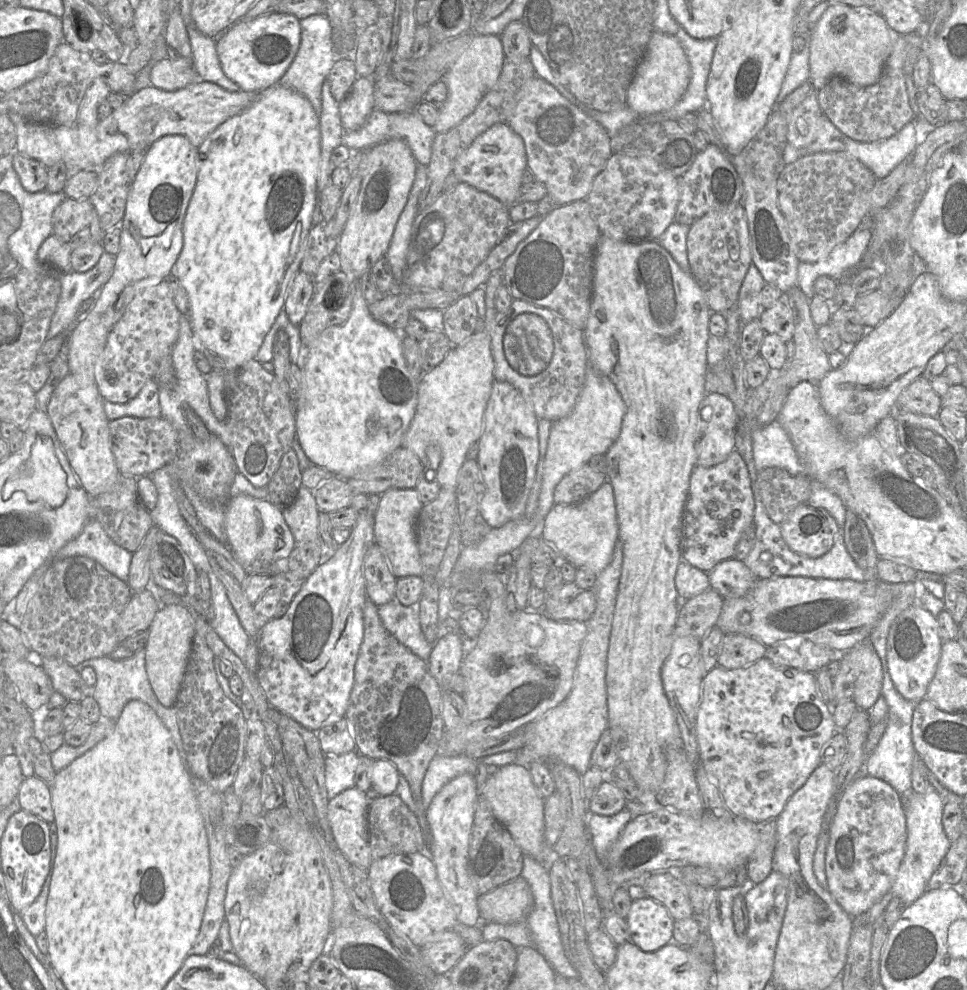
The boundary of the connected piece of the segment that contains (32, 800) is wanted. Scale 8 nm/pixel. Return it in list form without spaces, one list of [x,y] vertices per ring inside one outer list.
[[[36,776],[26,778],[20,786],[18,800],[25,810],[48,824],[54,823],[51,789]]]

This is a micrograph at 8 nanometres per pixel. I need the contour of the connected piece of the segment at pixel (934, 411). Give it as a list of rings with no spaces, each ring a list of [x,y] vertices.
[[[921,375],[903,390],[897,399],[896,408],[936,417],[942,409],[942,401],[930,381]]]

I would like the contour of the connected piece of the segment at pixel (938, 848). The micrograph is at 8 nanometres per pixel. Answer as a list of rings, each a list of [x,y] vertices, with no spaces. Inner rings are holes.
[[[933,788],[924,794],[909,792],[903,796],[903,808],[906,816],[907,840],[904,857],[900,863],[890,890],[884,894],[866,912],[853,918],[853,927],[872,925],[885,911],[892,898],[899,898],[904,905],[917,900],[925,891],[927,883],[948,852],[950,842],[942,826],[944,796]]]

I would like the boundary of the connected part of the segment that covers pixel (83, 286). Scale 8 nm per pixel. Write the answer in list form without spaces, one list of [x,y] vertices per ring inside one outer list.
[[[104,252],[97,264],[80,273],[70,271],[60,274],[61,293],[52,316],[47,338],[61,333],[71,333],[77,323],[80,305],[88,298],[94,298],[111,278],[115,267],[115,256]]]

